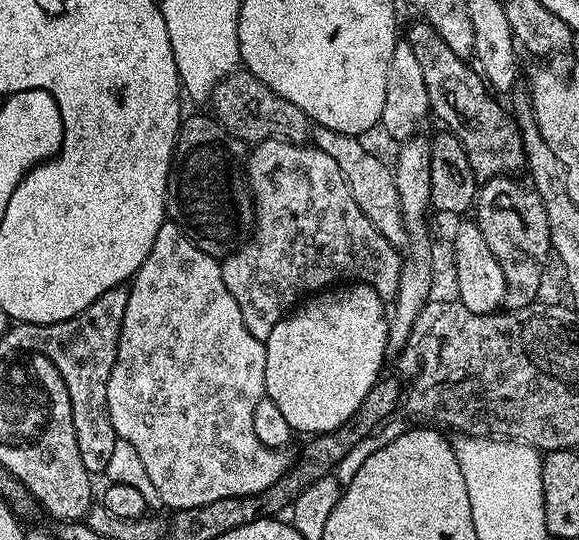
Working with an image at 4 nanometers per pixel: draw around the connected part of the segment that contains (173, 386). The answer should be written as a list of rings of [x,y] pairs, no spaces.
[[[169,219],[162,222],[160,231],[156,235],[156,243],[152,243],[152,251],[148,255],[148,259],[138,268],[136,276],[133,278],[132,286],[134,290],[129,290],[130,310],[126,316],[126,334],[122,340],[121,362],[114,368],[114,372],[110,374],[110,382],[106,388],[106,395],[104,398],[104,409],[110,412],[108,423],[113,427],[115,434],[121,440],[132,443],[132,447],[136,447],[136,451],[140,451],[140,459],[144,459],[144,467],[148,471],[148,479],[152,479],[152,483],[158,492],[158,501],[161,504],[166,504],[170,511],[177,511],[180,509],[191,509],[192,507],[200,507],[204,503],[216,503],[216,499],[228,499],[229,497],[239,497],[240,495],[256,495],[257,493],[265,493],[266,490],[272,488],[273,485],[279,484],[287,476],[288,470],[291,468],[290,461],[285,456],[285,452],[271,449],[269,445],[265,445],[256,437],[256,427],[254,426],[254,416],[256,411],[252,411],[252,403],[260,403],[261,397],[256,389],[248,387],[248,393],[244,395],[236,395],[236,405],[238,409],[218,409],[220,405],[220,395],[206,395],[202,393],[198,387],[198,377],[192,373],[192,339],[194,333],[198,337],[198,321],[202,315],[202,309],[198,309],[196,305],[202,305],[204,301],[212,301],[212,299],[222,299],[224,301],[224,275],[222,274],[222,267],[219,258],[208,255],[204,251],[200,251],[200,247],[186,234],[185,231],[179,227],[177,221]]]

